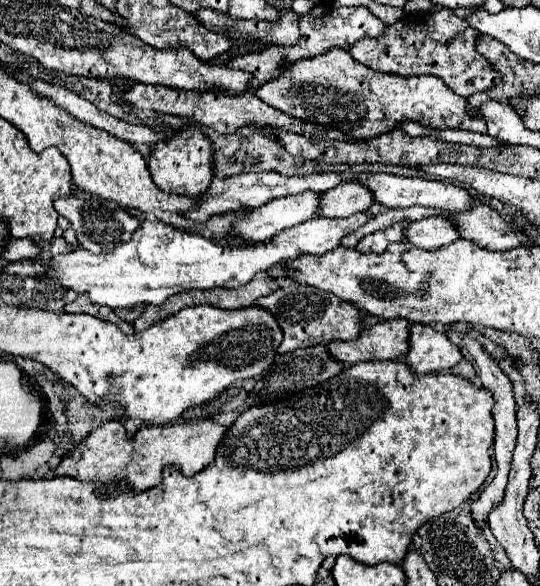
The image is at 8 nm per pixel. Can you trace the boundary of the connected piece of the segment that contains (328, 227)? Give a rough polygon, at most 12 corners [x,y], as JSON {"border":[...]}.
{"border":[[374,214],[314,218],[250,248],[142,222],[130,242],[52,258],[50,278],[110,308],[238,288],[336,250]]}

